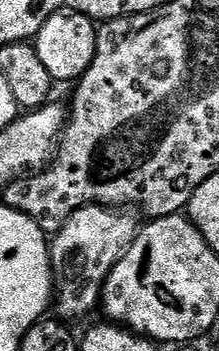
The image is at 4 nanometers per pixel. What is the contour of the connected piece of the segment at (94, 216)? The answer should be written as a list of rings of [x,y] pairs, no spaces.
[[[85,205],[70,214],[53,234],[49,242],[50,272],[54,279],[52,301],[56,309],[58,305],[59,318],[82,317],[99,308],[106,276],[138,236],[140,221],[130,213],[133,212],[122,207]]]

